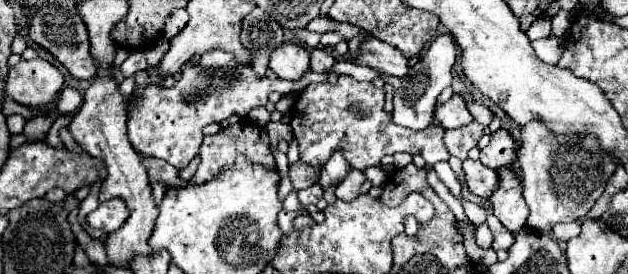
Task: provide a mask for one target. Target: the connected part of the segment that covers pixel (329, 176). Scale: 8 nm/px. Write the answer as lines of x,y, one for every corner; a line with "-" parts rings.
334,151
332,153
332,157
330,157
330,161
328,163
324,163
322,165
322,169
320,169
320,177
318,177
318,185
322,187
322,189
328,189
330,185
340,185
344,179
346,179
346,175
352,171
352,165
348,163
348,159
344,157
344,153
342,151

